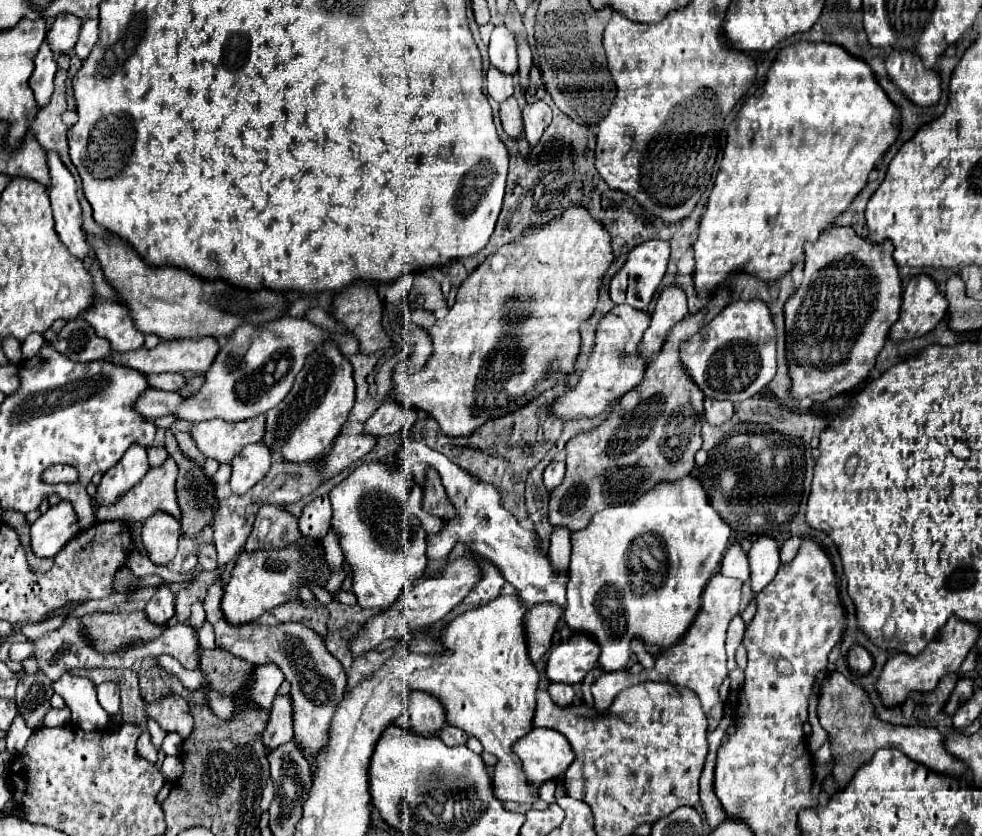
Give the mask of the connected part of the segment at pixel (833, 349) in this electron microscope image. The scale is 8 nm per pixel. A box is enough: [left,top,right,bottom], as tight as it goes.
[784,225,902,401]

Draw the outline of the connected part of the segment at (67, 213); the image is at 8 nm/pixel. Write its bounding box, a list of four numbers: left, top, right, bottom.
[46,151,90,259]

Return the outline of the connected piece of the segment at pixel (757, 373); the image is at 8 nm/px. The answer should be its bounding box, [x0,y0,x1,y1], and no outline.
[680,299,776,403]

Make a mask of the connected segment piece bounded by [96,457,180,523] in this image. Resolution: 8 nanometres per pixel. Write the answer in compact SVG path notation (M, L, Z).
M168 457L162 467L152 467L144 475L144 479L138 481L130 491L126 491L126 495L122 495L116 503L112 503L112 505L100 505L98 507L98 513L96 513L96 519L98 521L102 521L102 519L118 519L118 521L134 523L134 521L144 521L150 515L158 513L158 511L170 513L174 517L180 517L180 507L176 503L176 491L174 491L176 473L178 473L176 463L174 463L174 459Z

